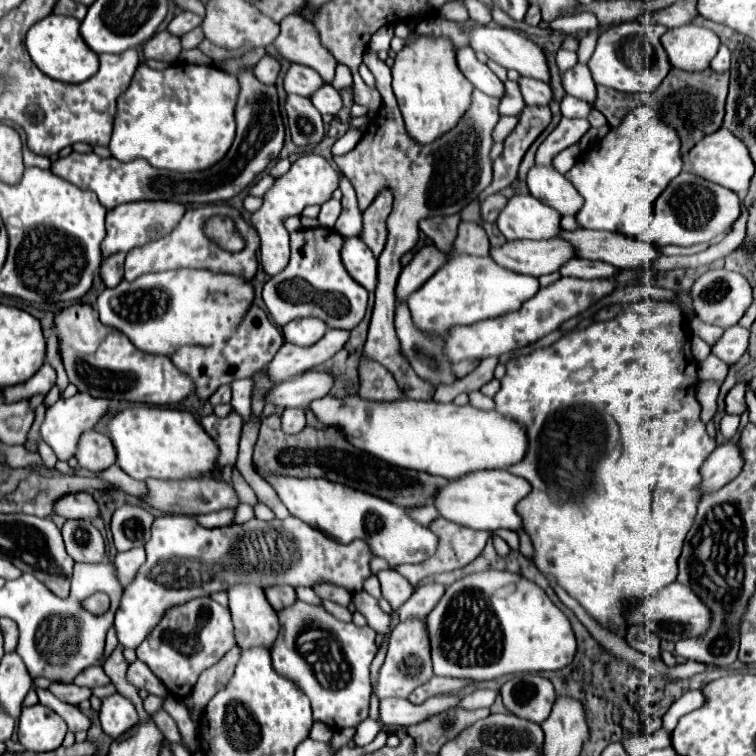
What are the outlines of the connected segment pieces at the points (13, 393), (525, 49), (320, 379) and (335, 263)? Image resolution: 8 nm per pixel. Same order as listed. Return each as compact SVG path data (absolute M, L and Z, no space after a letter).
M46 362L28 382L12 386L12 388L4 388L2 392L4 392L4 400L8 400L12 404L16 400L28 400L28 398L32 398L36 394L44 394L46 396L54 384L56 384L56 372Z
M476 24L476 28L470 32L470 46L474 52L484 52L492 62L504 66L506 70L516 70L520 76L544 80L546 84L550 82L550 70L548 70L544 50L516 30L508 30L508 28L494 26L494 24L488 24L488 26Z
M308 370L304 376L296 376L292 380L286 380L284 384L276 384L266 402L272 402L276 406L284 408L304 408L316 398L324 398L334 386L334 376L330 372L318 372Z
M300 228L290 232L292 258L288 266L272 276L264 284L262 298L276 324L284 326L294 318L316 316L322 318L330 328L352 330L356 328L366 312L368 292L346 272L340 260L340 248L344 246L344 236L332 228Z

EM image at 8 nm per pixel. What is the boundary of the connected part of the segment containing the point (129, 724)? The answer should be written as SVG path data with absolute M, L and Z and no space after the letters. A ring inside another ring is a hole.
M114 694L102 700L100 722L102 730L116 740L124 732L128 732L128 728L134 728L140 722L140 718L136 714L134 704L128 698L124 698L122 694Z

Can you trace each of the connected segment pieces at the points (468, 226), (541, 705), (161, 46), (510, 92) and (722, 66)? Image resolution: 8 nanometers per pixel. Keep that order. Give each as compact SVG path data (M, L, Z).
M460 222L458 238L454 242L454 254L474 254L474 256L486 256L490 248L488 234L484 228L476 222Z
M516 674L502 686L502 700L508 712L542 724L556 702L556 692L550 680L538 674Z
M162 30L162 32L156 32L152 40L146 42L144 56L154 60L164 60L164 62L176 62L180 50L182 50L180 38L172 36L168 30Z
M506 80L506 94L500 100L500 114L508 114L508 116L520 116L520 112L524 110L526 102L520 96L520 86L516 82Z
M724 44L720 46L720 50L718 50L716 58L712 60L710 68L712 68L712 70L716 70L716 72L724 72L724 70L728 70L728 68L730 68L730 50L728 50Z

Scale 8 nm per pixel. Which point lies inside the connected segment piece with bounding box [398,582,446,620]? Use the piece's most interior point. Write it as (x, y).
(425, 597)

